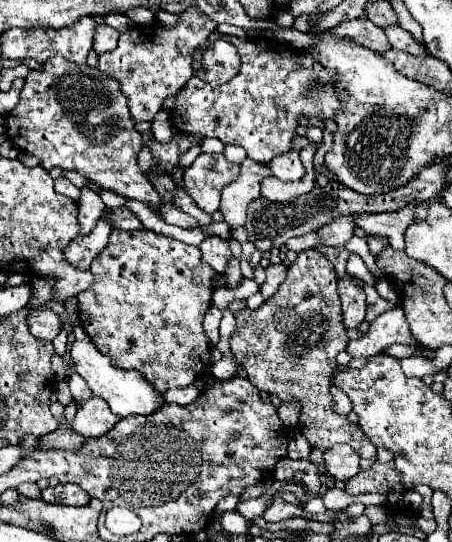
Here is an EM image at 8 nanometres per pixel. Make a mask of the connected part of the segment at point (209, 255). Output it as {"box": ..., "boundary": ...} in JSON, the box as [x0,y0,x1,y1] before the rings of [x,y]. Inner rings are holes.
{"box":[201,236,231,274],"boundary":[[[211,236],[207,240],[201,242],[201,254],[203,260],[219,274],[223,274],[227,270],[227,262],[231,260],[231,250],[229,250],[229,242],[221,240],[219,236]]]}

